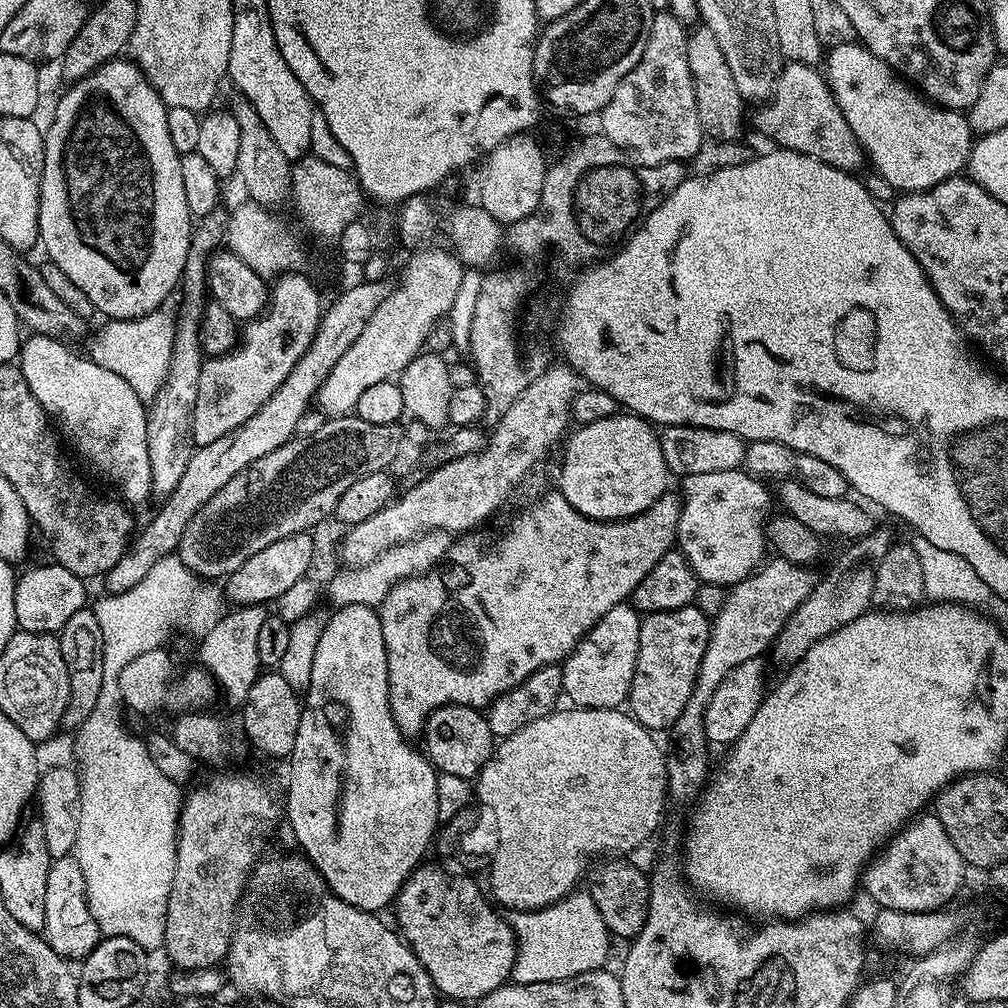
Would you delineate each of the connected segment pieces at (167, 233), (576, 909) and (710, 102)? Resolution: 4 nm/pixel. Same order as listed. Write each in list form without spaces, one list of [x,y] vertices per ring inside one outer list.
[[[117,58],[106,62],[100,68],[84,76],[78,81],[69,83],[68,89],[60,96],[56,104],[56,113],[52,116],[48,128],[43,129],[44,134],[44,165],[40,179],[40,209],[38,210],[38,226],[40,227],[39,247],[44,247],[47,259],[62,274],[72,279],[82,294],[90,298],[93,309],[101,312],[104,318],[111,320],[138,319],[139,316],[148,315],[157,311],[160,304],[172,291],[177,291],[181,283],[183,268],[186,266],[187,252],[191,249],[191,238],[194,227],[194,217],[186,206],[186,190],[182,186],[181,155],[176,152],[170,140],[167,126],[168,105],[156,92],[156,87],[148,81],[139,66],[128,58]]]
[[[574,890],[544,908],[513,911],[510,923],[517,944],[510,977],[515,984],[564,980],[607,965],[612,935],[586,890]]]
[[[696,26],[688,32],[688,61],[690,74],[694,78],[694,102],[698,102],[698,122],[702,126],[705,137],[716,140],[739,140],[745,134],[746,102],[742,94],[738,94],[738,85],[734,83],[734,74],[730,74],[730,66],[726,62],[726,54],[722,54],[722,46],[718,46],[718,38],[709,28]]]

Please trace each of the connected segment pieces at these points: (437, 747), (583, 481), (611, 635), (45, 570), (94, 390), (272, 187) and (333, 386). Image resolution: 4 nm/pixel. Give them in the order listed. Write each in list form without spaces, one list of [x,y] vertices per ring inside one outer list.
[[[447,704],[428,715],[422,733],[423,751],[437,773],[445,772],[471,781],[492,756],[494,737],[488,725],[487,715],[481,709]]]
[[[617,412],[610,418],[579,425],[575,430],[572,436],[570,434],[567,437],[568,442],[565,441],[566,448],[556,486],[579,513],[592,520],[628,519],[648,509],[667,492],[670,473],[662,456],[659,435],[649,421],[635,413]]]
[[[625,602],[614,606],[589,630],[578,647],[575,648],[562,662],[563,695],[568,696],[573,705],[578,708],[620,708],[628,699],[628,691],[636,673],[636,659],[638,658],[638,634],[642,616]]]
[[[49,562],[37,568],[21,571],[16,578],[14,590],[14,614],[19,631],[46,634],[58,634],[70,622],[70,617],[78,614],[89,603],[85,581],[78,574],[70,574],[66,566]]]
[[[33,334],[29,335],[27,339],[21,343],[18,367],[20,373],[26,378],[26,386],[30,386],[30,394],[34,394],[34,398],[38,398],[38,402],[42,406],[44,413],[48,415],[48,419],[52,421],[57,429],[59,429],[62,433],[63,439],[67,441],[67,443],[69,440],[69,442],[76,447],[76,452],[82,459],[89,460],[89,462],[92,463],[106,479],[117,480],[117,482],[120,483],[121,494],[119,493],[119,495],[122,497],[125,505],[133,506],[132,504],[146,503],[148,496],[151,497],[153,495],[153,491],[152,475],[150,474],[150,450],[146,446],[146,418],[148,417],[148,410],[145,401],[134,392],[134,387],[130,386],[129,382],[126,382],[126,379],[119,377],[118,374],[112,370],[108,370],[106,367],[98,365],[98,363],[89,359],[87,355],[81,354],[81,356],[79,356],[74,349],[67,348],[64,344],[66,344],[65,341],[60,338],[56,339],[50,336],[39,336]]]
[[[237,99],[237,104],[230,108],[232,117],[240,127],[240,141],[238,142],[238,162],[236,163],[235,175],[240,176],[244,188],[248,191],[247,199],[255,204],[261,204],[269,210],[279,209],[279,204],[289,203],[292,194],[292,169],[293,161],[282,154],[280,147],[270,138],[270,130],[262,126],[262,120],[250,106],[247,100]]]
[[[432,247],[411,253],[413,256],[400,276],[400,285],[389,291],[378,310],[370,314],[370,322],[366,322],[362,334],[358,334],[354,346],[350,346],[350,350],[338,358],[334,370],[326,374],[326,382],[316,391],[315,399],[325,417],[349,415],[368,387],[399,377],[402,369],[413,367],[415,360],[412,359],[425,350],[432,328],[449,315],[466,268],[451,251]]]

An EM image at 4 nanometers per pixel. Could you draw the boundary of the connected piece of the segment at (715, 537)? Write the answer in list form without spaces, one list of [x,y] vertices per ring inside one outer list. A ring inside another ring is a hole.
[[[740,468],[685,476],[682,484],[684,492],[676,531],[678,551],[690,562],[697,580],[705,584],[731,586],[742,582],[765,559],[766,525],[774,508],[768,484]]]

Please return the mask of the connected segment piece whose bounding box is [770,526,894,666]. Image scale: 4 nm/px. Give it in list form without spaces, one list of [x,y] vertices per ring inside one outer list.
[[[873,527],[870,534],[861,540],[849,543],[848,548],[828,568],[825,576],[816,581],[814,590],[810,590],[810,598],[790,614],[790,618],[776,639],[770,645],[770,656],[783,666],[791,666],[807,654],[819,640],[834,634],[842,626],[854,622],[862,613],[873,607],[874,574],[878,574],[878,565],[886,558],[886,550],[894,543],[892,532],[888,528]]]

